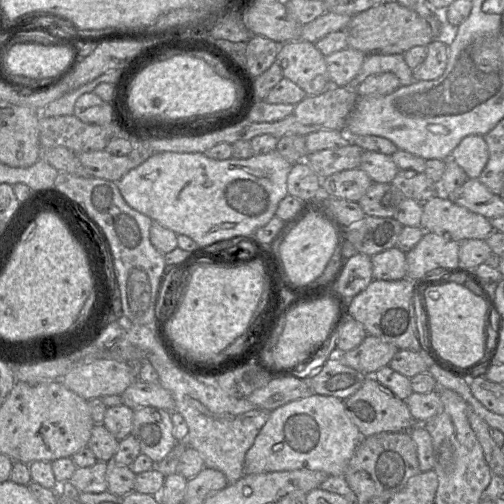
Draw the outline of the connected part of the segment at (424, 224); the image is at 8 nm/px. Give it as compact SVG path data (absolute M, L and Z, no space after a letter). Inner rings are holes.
M443 193L422 203L420 227L461 242L470 239L485 240L494 229L490 220L451 202Z

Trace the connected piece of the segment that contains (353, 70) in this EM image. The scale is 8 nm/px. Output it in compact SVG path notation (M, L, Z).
M346 48L325 56L332 83L336 86L349 86L358 74L365 59L361 51Z

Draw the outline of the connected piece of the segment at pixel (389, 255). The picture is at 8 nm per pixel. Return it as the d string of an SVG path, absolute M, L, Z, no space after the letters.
M392 247L371 256L373 279L396 281L407 278L406 253Z

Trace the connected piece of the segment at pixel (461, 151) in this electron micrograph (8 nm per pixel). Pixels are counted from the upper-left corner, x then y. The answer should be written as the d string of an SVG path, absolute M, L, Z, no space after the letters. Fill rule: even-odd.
M470 135L463 138L450 157L464 170L469 179L478 179L489 159L484 137Z

